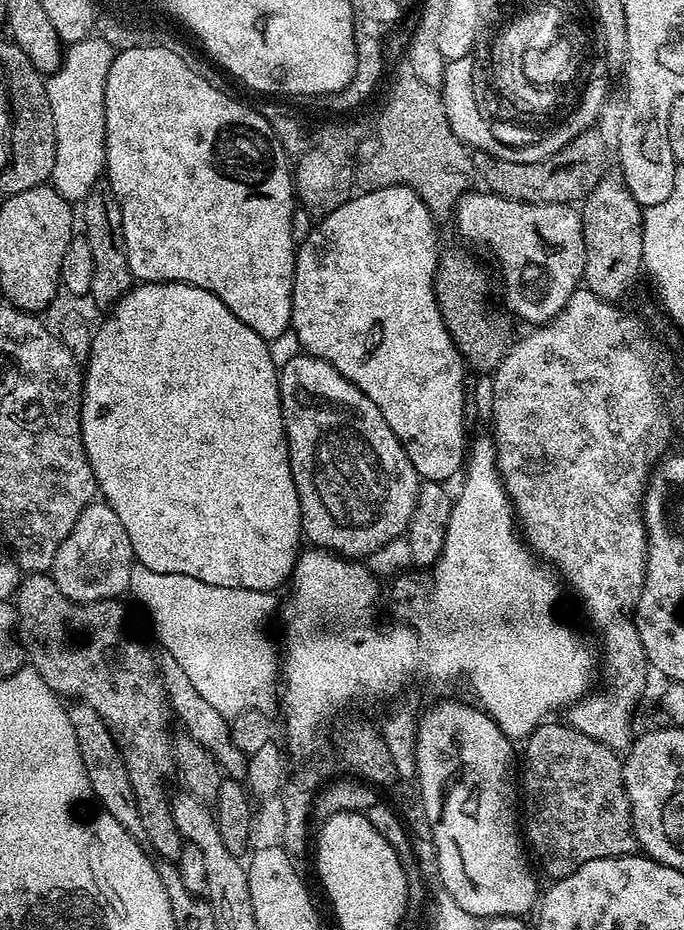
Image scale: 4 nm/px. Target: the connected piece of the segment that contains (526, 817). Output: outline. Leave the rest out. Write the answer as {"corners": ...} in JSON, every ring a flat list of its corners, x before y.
{"corners":[[567,722,552,723,539,724,523,741,524,756,522,752,522,771,518,776,518,788,522,793,522,832,526,837,527,847,533,857,536,855,540,859,540,864,544,867,545,874,552,876,548,878,558,881,570,874,574,874,574,870,578,870,578,866,586,866,586,862,594,862,598,858,610,858,611,856,633,855,637,851,638,845,636,843,636,835,632,829,632,811,630,810,630,802,628,801,626,786,624,785,624,762,621,753,602,742,594,742,594,738,586,738,586,734,574,730]]}

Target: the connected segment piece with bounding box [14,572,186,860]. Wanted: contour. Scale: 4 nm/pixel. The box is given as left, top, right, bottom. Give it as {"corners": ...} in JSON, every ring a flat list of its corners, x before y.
{"corners":[[42,572,25,575,14,593,18,635,31,667,42,674,46,686,53,688,57,696,89,704,98,710,116,737,116,745,124,756,124,765,130,774,130,784,136,795,136,805,150,848,152,843,151,851,157,857,174,860,186,843,175,828,174,814,171,813,172,796,168,792,168,775,174,772,174,732,171,732,172,724,174,728,174,713,160,677,157,653,152,653,147,642,136,633,127,610,120,603,119,599,92,601,89,604,71,601,62,594,62,590,58,590,51,575]]}

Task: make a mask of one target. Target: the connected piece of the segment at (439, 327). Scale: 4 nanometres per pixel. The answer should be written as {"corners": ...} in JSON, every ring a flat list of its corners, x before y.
{"corners":[[395,184,389,188,374,188,361,191,353,195,338,210,327,213,324,220,308,237,299,241,296,249,296,273,292,283,292,322,291,331,296,331,296,340,301,344,303,351,309,356,322,358,322,362,330,362,338,374,342,374,378,410,382,410,382,418,390,425,390,430,402,442,406,454,410,454,410,462,414,462,414,470,425,481,448,482,452,475,459,473,466,464,466,440,464,444,464,372,466,365,463,356,456,349,456,343,452,341,452,335,444,324,444,319,440,313,440,307,436,304,436,291,432,285,436,274,436,263,440,260,442,245,436,241,437,221,432,215,432,211,422,202,422,198,414,189,408,188,404,184]]}

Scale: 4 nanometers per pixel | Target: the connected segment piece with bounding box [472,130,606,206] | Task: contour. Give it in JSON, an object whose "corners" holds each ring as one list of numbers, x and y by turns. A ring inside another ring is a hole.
{"corners":[[589,130,578,134,562,150,550,154,540,162,508,162,499,160,489,153,477,151,472,156,475,175,485,184,493,196,501,196,523,204,567,204,575,205,594,190,601,177,606,174,604,168,604,140]]}

